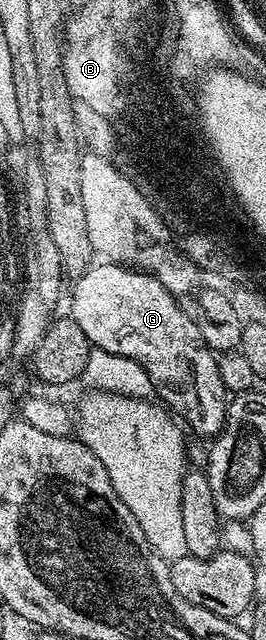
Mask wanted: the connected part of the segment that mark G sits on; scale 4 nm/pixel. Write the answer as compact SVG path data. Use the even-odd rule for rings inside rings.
M99 262L96 268L90 268L88 267L83 273L88 272L76 282L75 289L71 292L69 309L69 315L85 330L88 342L109 354L136 360L149 374L154 395L159 395L158 399L188 429L191 427L197 435L207 436L206 438L218 436L227 417L229 393L223 386L216 353L206 344L200 325L193 316L191 321L190 314L179 305L182 303L153 275L119 263Z

